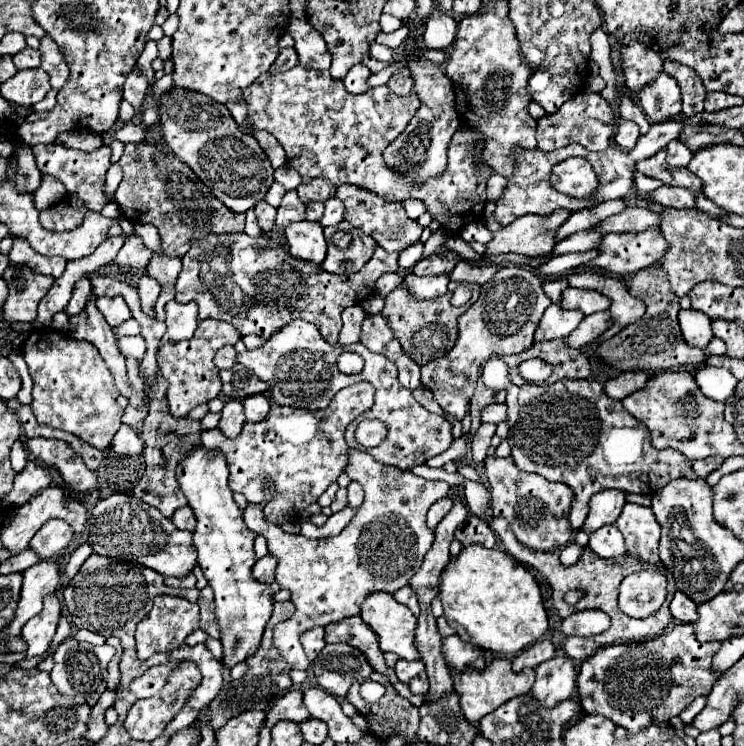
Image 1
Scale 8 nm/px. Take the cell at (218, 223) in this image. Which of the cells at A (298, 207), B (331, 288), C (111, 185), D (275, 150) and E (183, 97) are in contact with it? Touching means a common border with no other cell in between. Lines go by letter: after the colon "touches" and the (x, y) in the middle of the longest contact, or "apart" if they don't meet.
A: apart
B: touches (208, 234)
C: touches (120, 180)
D: apart
E: touches (202, 181)

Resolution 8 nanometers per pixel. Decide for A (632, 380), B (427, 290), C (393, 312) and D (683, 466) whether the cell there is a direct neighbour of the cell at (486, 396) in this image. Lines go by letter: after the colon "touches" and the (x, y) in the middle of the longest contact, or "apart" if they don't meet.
A: apart
B: apart
C: apart
D: touches (495, 388)

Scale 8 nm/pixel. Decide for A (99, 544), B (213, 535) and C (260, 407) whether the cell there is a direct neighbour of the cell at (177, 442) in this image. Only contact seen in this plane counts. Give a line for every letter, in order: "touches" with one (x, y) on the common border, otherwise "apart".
A: touches (151, 505)
B: touches (179, 485)
C: apart

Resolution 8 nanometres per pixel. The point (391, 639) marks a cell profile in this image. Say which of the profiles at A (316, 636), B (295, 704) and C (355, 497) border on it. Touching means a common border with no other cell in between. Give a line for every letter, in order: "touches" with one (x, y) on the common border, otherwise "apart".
A: apart
B: apart
C: apart

